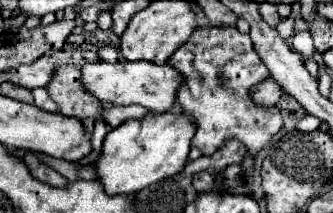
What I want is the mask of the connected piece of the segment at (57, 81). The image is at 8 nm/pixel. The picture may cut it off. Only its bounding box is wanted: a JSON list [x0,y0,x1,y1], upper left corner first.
[46,66,102,134]

